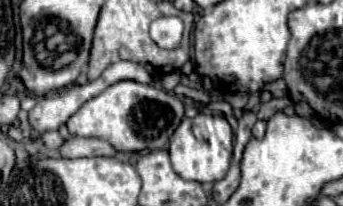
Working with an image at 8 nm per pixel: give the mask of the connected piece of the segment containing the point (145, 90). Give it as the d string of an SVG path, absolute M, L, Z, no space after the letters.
M118 81L98 97L86 101L80 111L68 119L66 127L70 135L104 139L116 151L158 151L168 147L168 139L180 125L182 117L184 105L174 93L136 81Z

